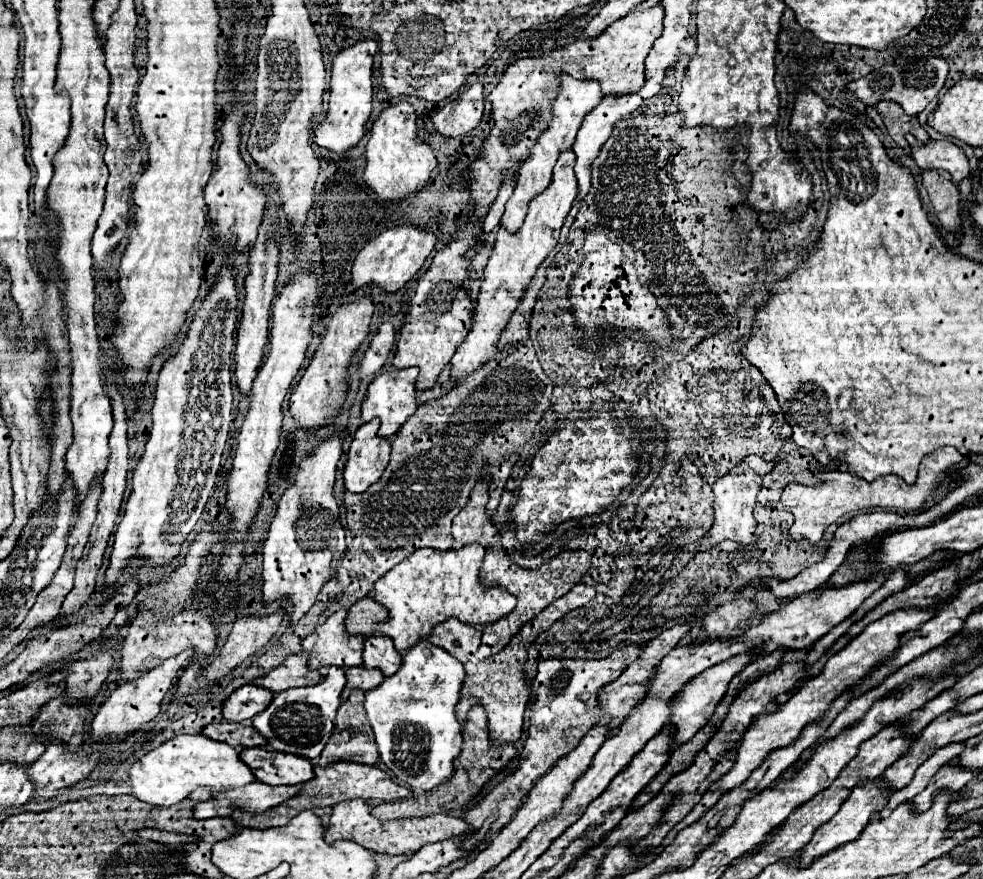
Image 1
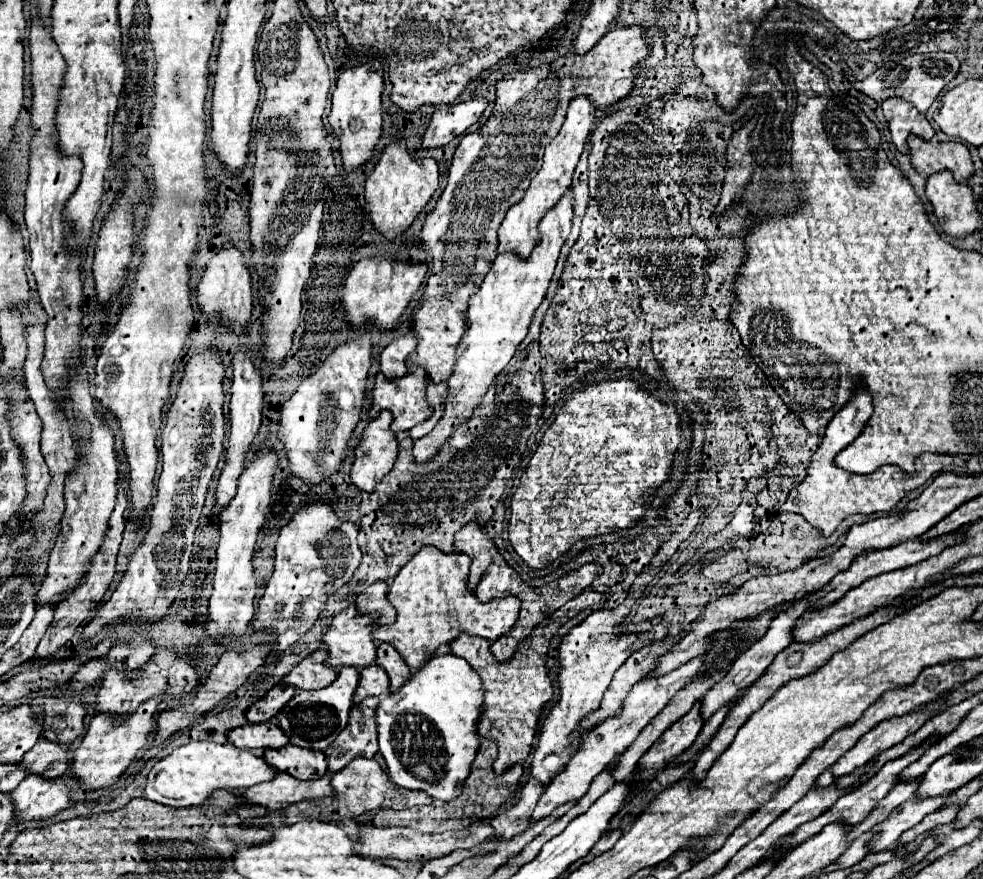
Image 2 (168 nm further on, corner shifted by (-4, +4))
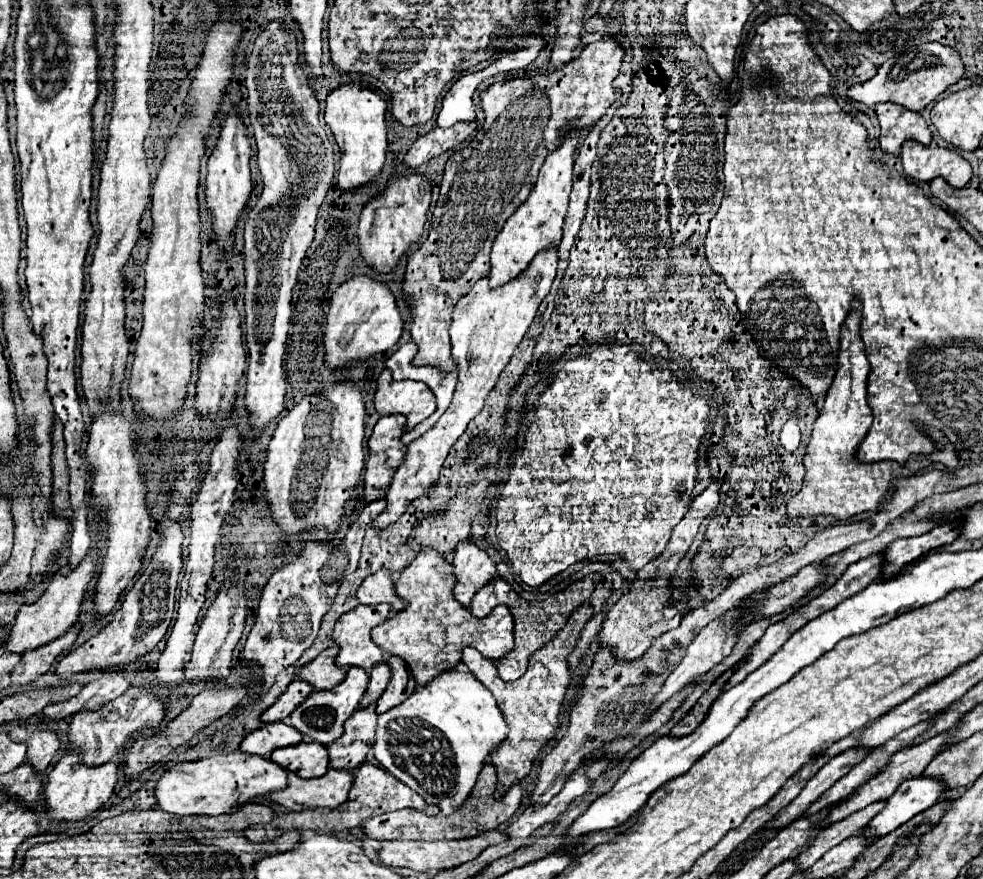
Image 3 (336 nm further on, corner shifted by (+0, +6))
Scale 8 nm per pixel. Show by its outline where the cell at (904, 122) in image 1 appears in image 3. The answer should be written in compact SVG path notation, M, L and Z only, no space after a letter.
M885 102L875 106L875 114L881 128L879 146L887 154L899 156L901 144L905 140L917 140L923 146L929 146L933 142L931 130L919 112L909 112L903 106Z

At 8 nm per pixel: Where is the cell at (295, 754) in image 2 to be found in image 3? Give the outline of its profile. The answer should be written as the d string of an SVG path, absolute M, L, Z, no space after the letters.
M301 742L289 748L275 750L271 754L271 760L301 778L317 778L329 770L329 752L317 742Z

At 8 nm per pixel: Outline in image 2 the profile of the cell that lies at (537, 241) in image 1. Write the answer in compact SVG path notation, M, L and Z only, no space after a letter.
M569 188L561 200L547 210L547 214L539 222L539 244L533 248L529 258L521 258L515 252L499 252L493 260L493 266L489 274L485 276L481 288L477 294L469 300L469 330L461 340L461 346L457 348L457 362L451 378L447 380L447 396L443 404L443 416L437 422L437 426L423 438L415 440L413 456L417 462L425 462L425 458L433 456L437 448L445 444L445 440L451 436L451 432L461 424L461 420L467 420L473 412L473 408L481 402L481 396L487 392L493 378L509 364L513 354L517 352L517 346L527 336L533 312L541 304L563 242L567 240L571 232L571 220L573 220L573 188Z

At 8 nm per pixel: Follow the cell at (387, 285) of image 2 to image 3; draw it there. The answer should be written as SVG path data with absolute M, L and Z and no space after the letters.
M367 276L351 278L335 290L329 304L327 324L323 332L325 364L333 370L357 366L359 362L393 348L401 338L401 330L403 318L391 290L385 284L371 280Z

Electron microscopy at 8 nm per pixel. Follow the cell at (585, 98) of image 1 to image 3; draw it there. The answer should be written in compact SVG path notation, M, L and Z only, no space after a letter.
M571 130L563 144L551 152L545 160L545 164L539 170L537 184L533 186L529 198L515 210L515 214L505 222L503 230L497 234L493 248L491 248L491 270L489 270L489 288L499 288L517 276L521 276L531 260L541 250L557 248L561 242L561 226L567 214L567 202L571 192L571 178L573 178L573 158L579 142L579 130Z

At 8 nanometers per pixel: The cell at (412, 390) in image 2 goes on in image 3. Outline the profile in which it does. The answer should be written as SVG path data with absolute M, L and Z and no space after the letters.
M385 370L377 382L375 410L381 416L403 414L407 416L405 430L413 430L419 422L435 412L435 394L423 382L415 380L393 380L391 372Z

